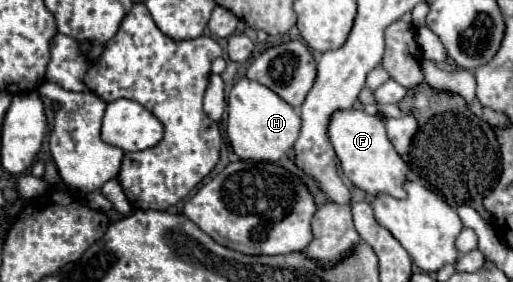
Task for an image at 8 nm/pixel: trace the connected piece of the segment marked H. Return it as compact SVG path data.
M246 77L232 87L228 95L226 135L230 139L234 153L240 159L278 161L292 149L294 141L298 139L298 133L300 133L300 115L274 91Z

